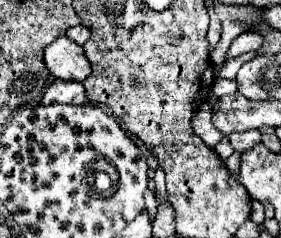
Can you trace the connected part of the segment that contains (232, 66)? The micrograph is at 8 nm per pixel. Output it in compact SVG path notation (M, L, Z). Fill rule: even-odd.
M248 52L248 54L240 54L240 56L236 56L236 58L230 58L230 60L224 64L224 68L220 68L220 78L236 80L236 72L238 72L238 68L240 68L244 62L252 60L254 56L258 56L258 54L256 54L256 52Z

